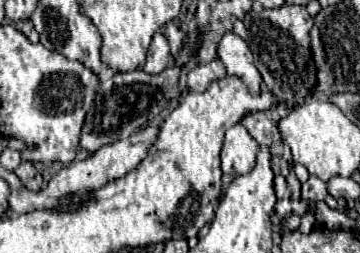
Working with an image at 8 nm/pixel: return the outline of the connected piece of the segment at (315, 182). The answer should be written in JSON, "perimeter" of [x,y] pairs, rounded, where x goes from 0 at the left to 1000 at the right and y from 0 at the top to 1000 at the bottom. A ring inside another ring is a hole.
{"perimeter":[[[858,696],[858,711],[836,735],[836,791],[847,798],[892,798],[908,775],[908,735],[881,696]]]}

